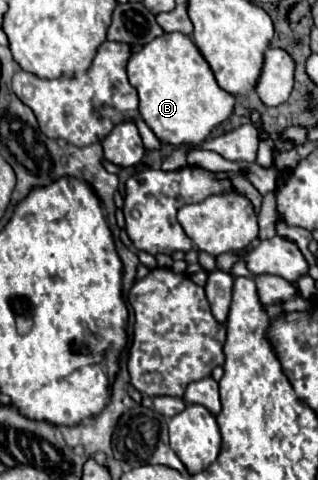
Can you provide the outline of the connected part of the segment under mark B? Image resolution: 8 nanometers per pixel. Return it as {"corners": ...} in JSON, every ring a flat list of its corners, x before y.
{"corners":[[171,32,151,40,129,58,127,74,139,92,141,118,165,144,201,144,215,126,233,114,235,96,217,86,211,66,187,34]]}

